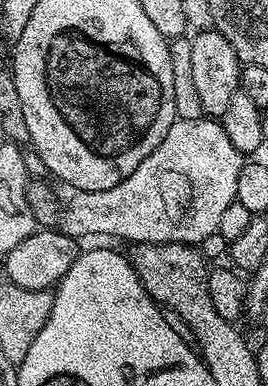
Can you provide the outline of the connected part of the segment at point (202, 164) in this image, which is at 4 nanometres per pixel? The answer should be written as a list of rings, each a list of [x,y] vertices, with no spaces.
[[[216,119],[177,120],[171,126],[171,130],[167,130],[167,138],[163,138],[163,142],[159,142],[159,146],[155,146],[155,150],[151,150],[151,154],[147,154],[147,158],[143,158],[143,162],[139,162],[139,166],[135,166],[132,174],[127,178],[123,178],[123,182],[119,182],[119,186],[111,186],[111,190],[69,188],[66,191],[66,196],[63,196],[63,207],[59,221],[60,231],[70,238],[82,238],[81,236],[118,236],[121,240],[130,240],[130,245],[133,246],[139,244],[191,244],[199,246],[209,234],[217,230],[219,218],[223,218],[223,213],[227,210],[227,206],[231,206],[236,201],[237,187],[239,186],[239,170],[246,162],[246,157],[242,152],[235,150],[235,146],[231,146],[231,138],[227,138],[227,130],[223,130],[223,126]]]

